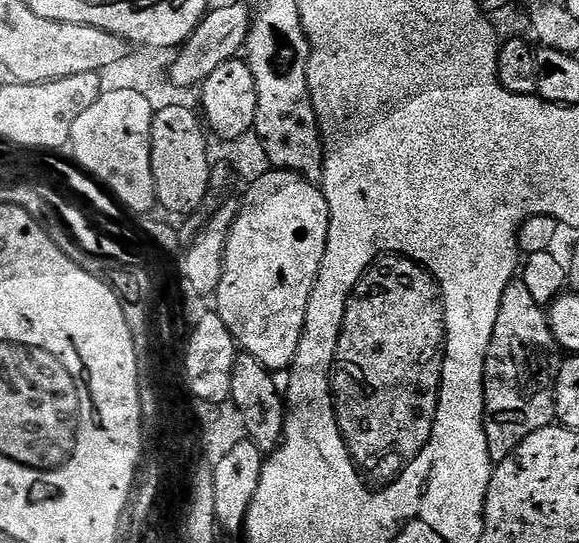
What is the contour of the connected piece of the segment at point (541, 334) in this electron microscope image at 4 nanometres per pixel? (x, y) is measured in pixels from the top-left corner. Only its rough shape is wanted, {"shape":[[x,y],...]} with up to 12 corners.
{"shape":[[521,279],[500,299],[482,418],[491,462],[555,424],[563,360]]}

